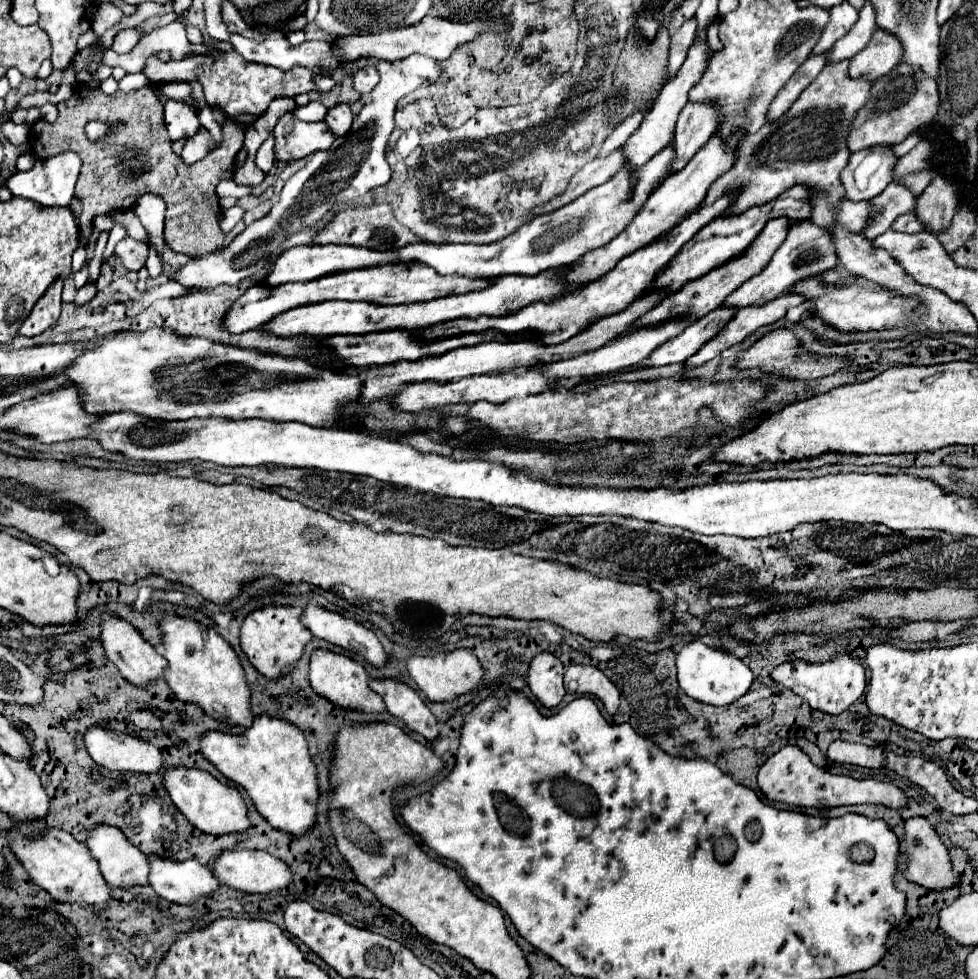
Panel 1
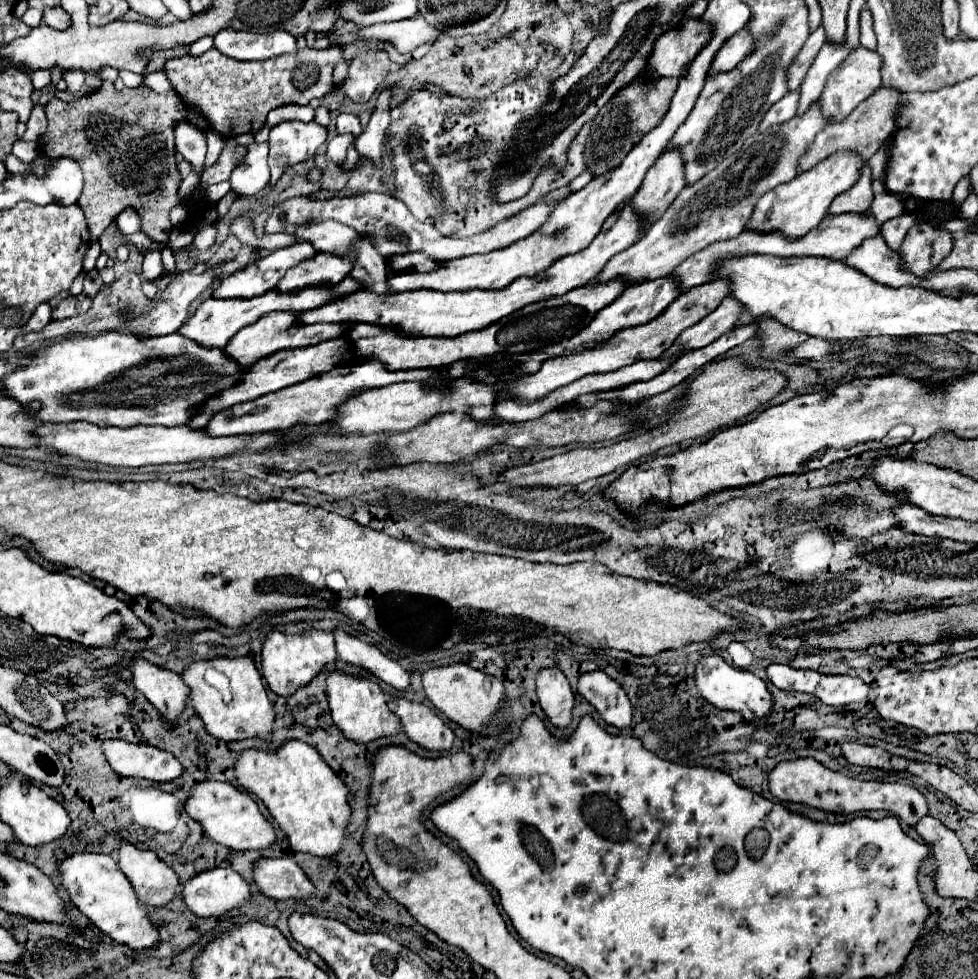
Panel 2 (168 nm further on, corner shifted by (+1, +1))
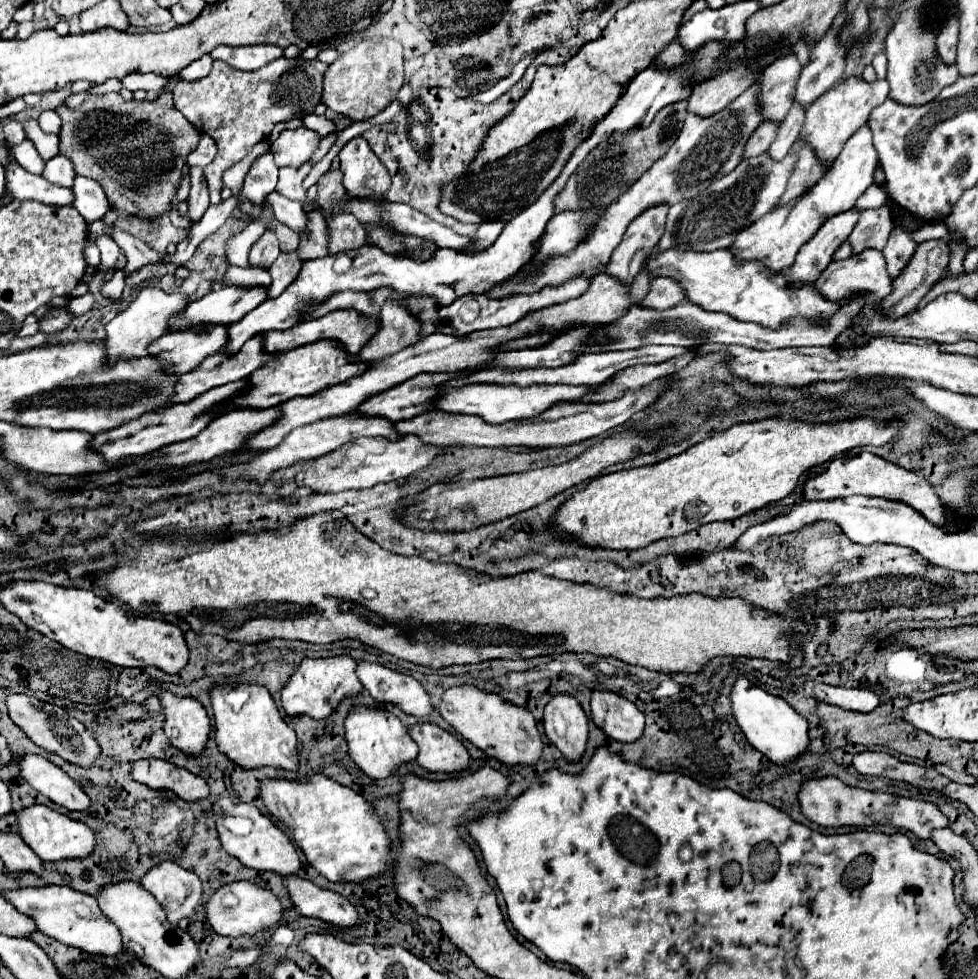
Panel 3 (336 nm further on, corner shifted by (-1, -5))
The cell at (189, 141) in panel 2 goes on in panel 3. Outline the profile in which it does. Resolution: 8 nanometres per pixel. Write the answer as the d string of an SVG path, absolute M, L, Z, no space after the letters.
M192 167L190 169L190 197L188 197L188 219L190 223L196 223L202 219L206 213L210 199L208 199L208 185L202 173L202 167Z

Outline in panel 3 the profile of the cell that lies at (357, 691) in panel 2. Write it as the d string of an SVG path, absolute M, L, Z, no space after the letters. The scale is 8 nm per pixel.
M356 707L346 717L346 741L348 741L348 753L354 759L354 763L370 777L370 779L386 779L390 777L400 765L414 763L418 755L418 745L408 733L408 727L402 725L398 717L386 711L372 711L366 707Z

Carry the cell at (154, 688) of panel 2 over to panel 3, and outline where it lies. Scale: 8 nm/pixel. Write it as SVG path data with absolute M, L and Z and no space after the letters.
M168 691L160 693L166 723L164 733L176 749L186 755L202 755L210 739L210 717L200 701L192 697L176 697Z

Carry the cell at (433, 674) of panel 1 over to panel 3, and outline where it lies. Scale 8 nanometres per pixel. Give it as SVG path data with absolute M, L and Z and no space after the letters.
M452 687L444 691L440 715L452 725L466 741L506 765L536 765L542 755L542 737L530 711L502 701L494 693L486 693L476 687Z

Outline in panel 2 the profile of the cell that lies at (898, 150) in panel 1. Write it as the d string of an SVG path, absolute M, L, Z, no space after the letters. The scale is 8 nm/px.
M882 145L880 151L868 161L868 165L872 167L872 177L874 177L874 179L876 179L876 175L884 175L888 157L890 157L890 147L888 147L888 145Z

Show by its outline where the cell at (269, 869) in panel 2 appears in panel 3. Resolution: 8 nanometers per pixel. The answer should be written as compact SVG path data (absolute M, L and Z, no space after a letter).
M296 875L284 877L284 885L290 891L290 899L294 907L304 917L316 917L338 927L360 927L362 925L362 919L356 907L342 895L320 889L312 881L300 879Z

